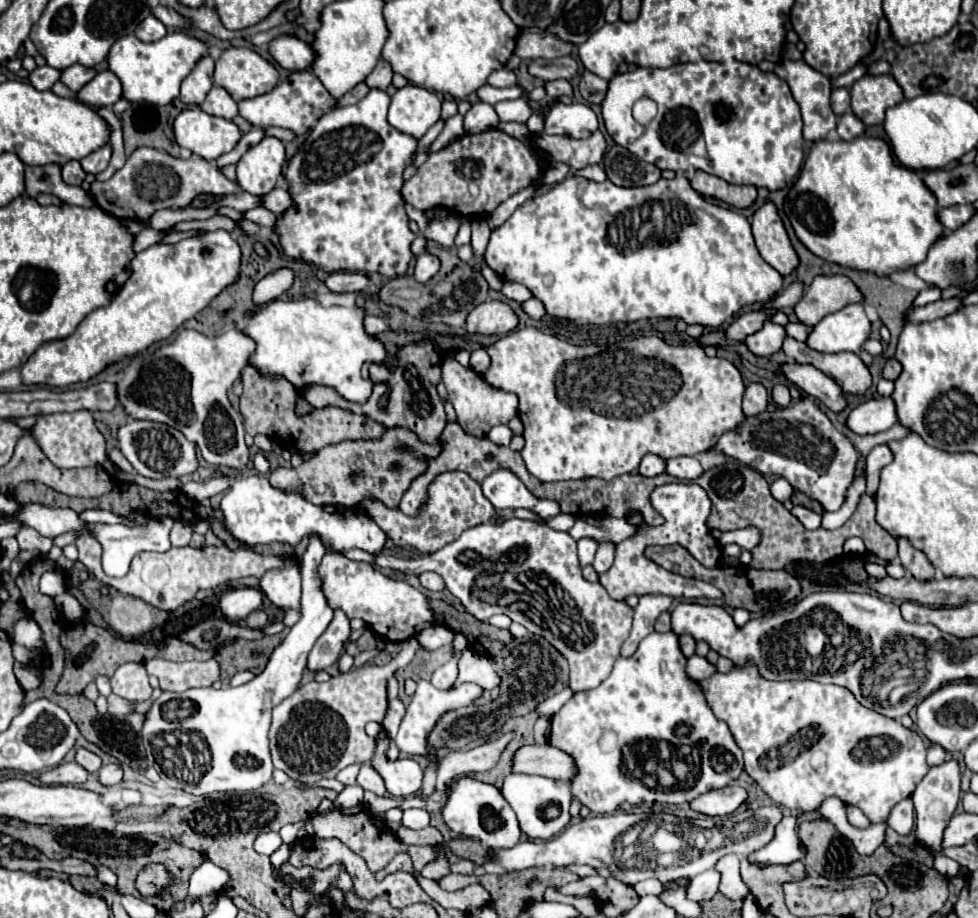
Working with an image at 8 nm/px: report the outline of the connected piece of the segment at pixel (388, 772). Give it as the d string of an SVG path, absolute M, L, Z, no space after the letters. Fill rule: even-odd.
M388 738L380 740L376 746L374 768L384 778L388 794L404 798L416 794L422 788L422 768L410 758L388 762L386 750L388 750Z

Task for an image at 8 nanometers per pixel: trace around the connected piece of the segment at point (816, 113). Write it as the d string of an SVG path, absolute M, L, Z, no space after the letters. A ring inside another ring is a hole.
M784 60L784 62L776 64L774 74L788 82L796 102L802 108L804 138L806 140L822 140L822 138L826 138L826 134L836 128L836 114L830 108L830 78L826 78L818 70L810 68L806 62L792 62L792 60Z

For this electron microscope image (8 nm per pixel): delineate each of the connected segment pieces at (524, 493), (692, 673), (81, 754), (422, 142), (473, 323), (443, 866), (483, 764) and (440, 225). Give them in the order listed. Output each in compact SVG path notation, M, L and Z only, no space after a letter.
M510 470L492 472L482 482L482 492L494 504L496 510L502 510L502 508L526 508L526 510L536 512L544 520L560 514L560 508L558 508L558 504L554 504L554 500L536 498L522 484L522 480L518 476L514 476Z
M696 654L692 658L688 658L688 662L686 662L686 676L690 676L690 680L694 680L694 682L700 682L700 680L712 676L714 672L716 672L716 668L706 658L700 658Z
M80 748L80 750L76 752L76 762L78 762L82 768L86 768L88 772L98 772L100 766L102 766L102 760L100 760L96 754L92 754L92 752L84 750L84 748Z
M439 119L438 122L436 122L436 124L434 124L427 131L427 133L421 139L418 140L418 148L416 149L416 152L414 152L414 154L412 155L413 160L417 157L417 155L423 148L428 147L437 138L440 132L442 132L444 124L445 121Z
M486 300L468 314L466 326L472 334L508 334L518 326L518 316L506 302Z
M440 850L440 856L438 856L438 860L434 860L434 862L430 862L420 874L424 876L424 878L430 878L430 880L440 880L440 878L444 878L446 874L450 872L450 864L448 864L448 860L446 860L446 856L444 856L444 852Z
M506 732L500 736L500 740L496 740L496 744L494 742L484 744L468 752L448 752L438 768L436 790L448 792L454 780L462 778L464 774L491 770L497 765L502 750L510 744L512 738L514 738L514 732Z
M408 206L408 216L412 220L416 220L416 224L420 226L420 234L422 236L426 236L428 240L434 240L434 242L442 244L444 248L450 248L454 244L454 236L458 232L460 222L470 222L470 218L462 218L462 216L454 216L454 214L450 214L450 218L446 222L428 220L424 212L414 210L412 206Z

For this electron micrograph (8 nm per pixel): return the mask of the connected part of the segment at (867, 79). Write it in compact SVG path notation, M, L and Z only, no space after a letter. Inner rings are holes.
M862 76L850 88L852 112L868 126L882 124L884 112L904 100L902 88L892 76Z

